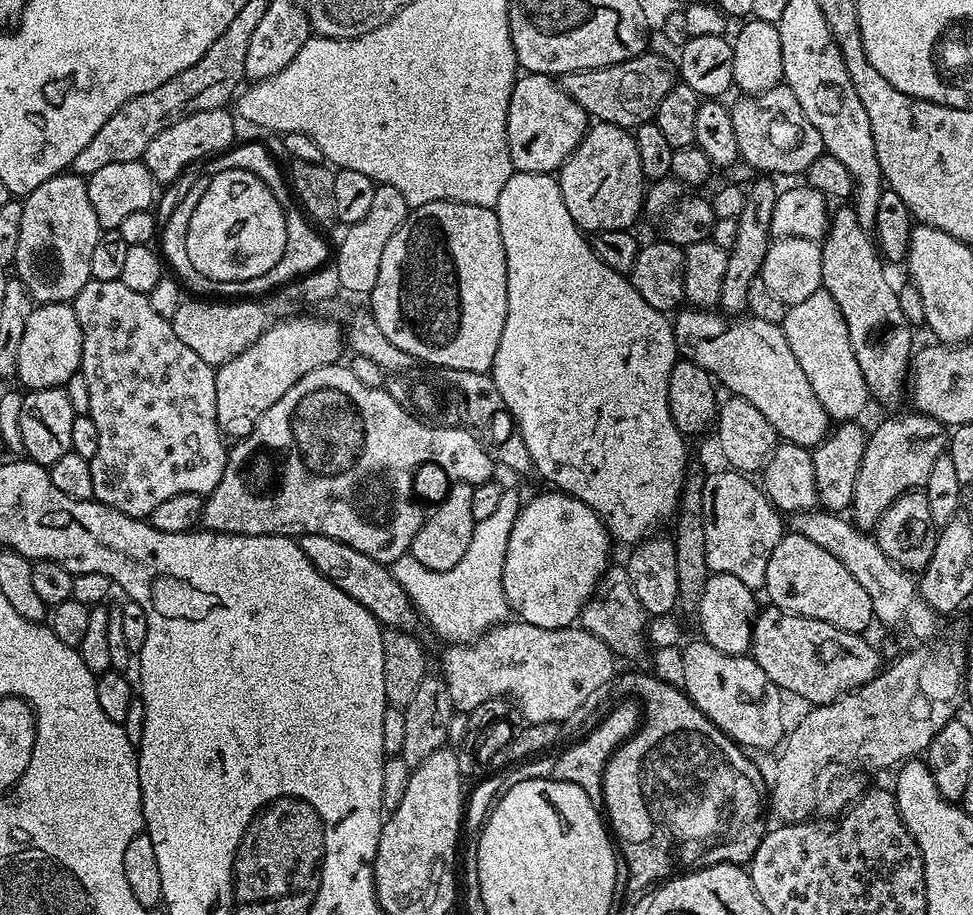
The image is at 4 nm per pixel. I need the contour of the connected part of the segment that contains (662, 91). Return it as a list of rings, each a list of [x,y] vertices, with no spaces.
[[[651,50],[614,66],[567,72],[558,80],[560,87],[566,90],[566,94],[570,94],[570,98],[578,102],[578,106],[582,106],[582,110],[588,112],[593,121],[616,124],[629,130],[649,123],[655,117],[658,106],[662,106],[662,98],[670,94],[677,82],[678,72],[673,61],[658,56]]]

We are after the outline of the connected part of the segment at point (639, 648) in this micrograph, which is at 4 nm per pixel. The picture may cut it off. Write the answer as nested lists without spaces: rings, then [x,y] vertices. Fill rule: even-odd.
[[[609,567],[600,577],[600,589],[586,602],[580,612],[579,627],[585,628],[594,638],[606,642],[617,657],[625,656],[628,660],[640,660],[646,647],[646,613],[638,594],[634,594],[628,577],[627,567]]]

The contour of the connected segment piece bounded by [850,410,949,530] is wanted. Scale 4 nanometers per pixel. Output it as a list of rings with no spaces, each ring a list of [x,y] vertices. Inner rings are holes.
[[[915,410],[909,416],[892,416],[884,420],[873,432],[867,433],[868,441],[862,454],[862,466],[858,466],[858,478],[854,486],[854,498],[850,509],[856,527],[875,529],[878,518],[902,494],[923,489],[934,462],[945,455],[949,433],[945,425],[933,416],[925,416]]]

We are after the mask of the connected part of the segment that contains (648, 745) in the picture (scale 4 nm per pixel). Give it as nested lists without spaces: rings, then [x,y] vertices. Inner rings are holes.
[[[628,672],[625,676],[617,675],[614,685],[620,694],[627,694],[629,697],[635,698],[641,709],[642,719],[640,727],[632,733],[632,736],[624,741],[617,748],[616,753],[610,758],[610,762],[604,771],[604,798],[602,801],[603,811],[606,813],[607,823],[610,825],[611,835],[614,837],[615,843],[618,845],[618,852],[628,867],[628,890],[629,893],[636,892],[647,893],[653,886],[659,885],[665,880],[672,879],[677,874],[683,874],[689,870],[698,868],[706,868],[709,864],[739,864],[747,865],[754,858],[754,850],[758,850],[758,846],[762,842],[766,831],[766,823],[764,824],[764,808],[766,812],[766,792],[756,792],[756,784],[766,784],[766,776],[761,769],[752,772],[752,784],[748,784],[748,780],[744,780],[744,776],[740,776],[740,772],[736,772],[736,768],[753,768],[757,761],[753,759],[747,751],[737,751],[737,756],[731,752],[733,749],[722,739],[722,733],[718,726],[714,726],[714,722],[710,718],[706,718],[702,714],[702,710],[698,710],[698,706],[683,687],[667,684],[660,676],[651,676],[648,672]],[[724,856],[732,856],[727,862]]]

